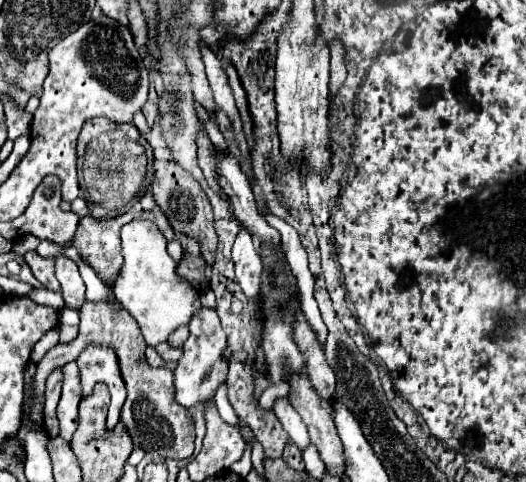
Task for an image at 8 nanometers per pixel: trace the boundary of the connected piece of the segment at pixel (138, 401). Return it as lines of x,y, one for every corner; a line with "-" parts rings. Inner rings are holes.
85,304
81,308
81,326
79,326
79,336
73,342
67,344
57,344
53,346
43,360
37,364
37,374
35,374
35,392
37,400
33,404
33,420
43,426
43,414
41,414
41,402
43,402
43,388
45,388
45,378
51,374
51,370
73,362
79,358
79,354
89,346
89,344
99,344
99,346
111,346
115,350
115,356
119,360
121,376
127,386
127,400
121,410
121,424
133,438
133,444
143,448
147,454
151,454
155,460
183,460
193,456
193,442
195,442
195,426
193,418
187,408
183,408
175,400
175,384
173,384
173,372
171,370
155,370
147,364
145,360
145,340
139,332
137,322
131,318
131,314
123,308
111,308
107,304

